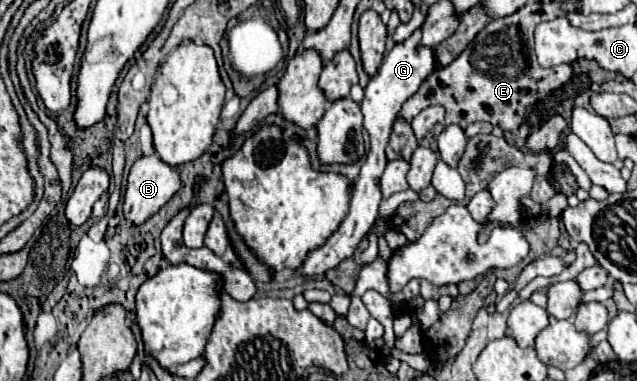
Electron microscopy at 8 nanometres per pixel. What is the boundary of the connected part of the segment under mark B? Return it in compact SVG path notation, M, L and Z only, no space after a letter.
M143 155L139 157L127 177L127 191L125 191L125 199L123 199L123 211L125 217L133 223L133 225L141 225L145 223L153 213L157 213L177 191L181 189L181 179L175 167L169 167L167 163L161 161L159 155Z

